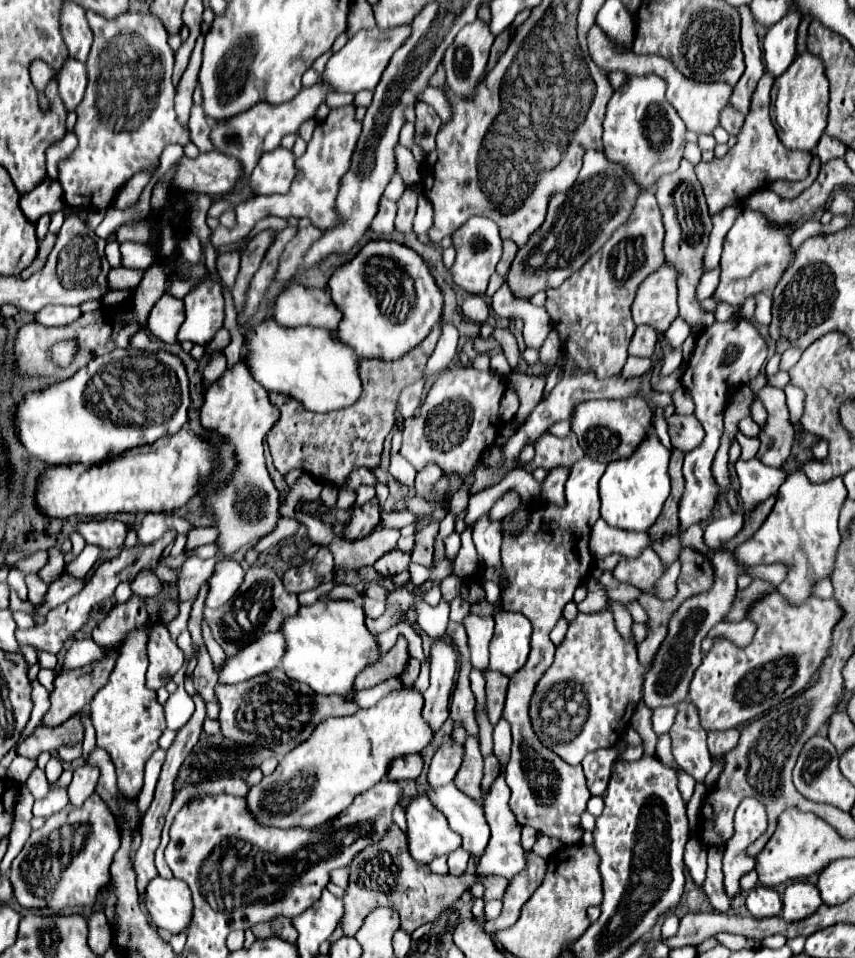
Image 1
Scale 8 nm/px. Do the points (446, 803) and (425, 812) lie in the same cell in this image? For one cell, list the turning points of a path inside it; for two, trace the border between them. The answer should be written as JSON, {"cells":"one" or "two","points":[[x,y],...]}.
{"cells":"two","points":[[424,795],[428,797],[428,800],[436,807],[436,810],[444,814],[449,827],[462,837],[462,845]]}

